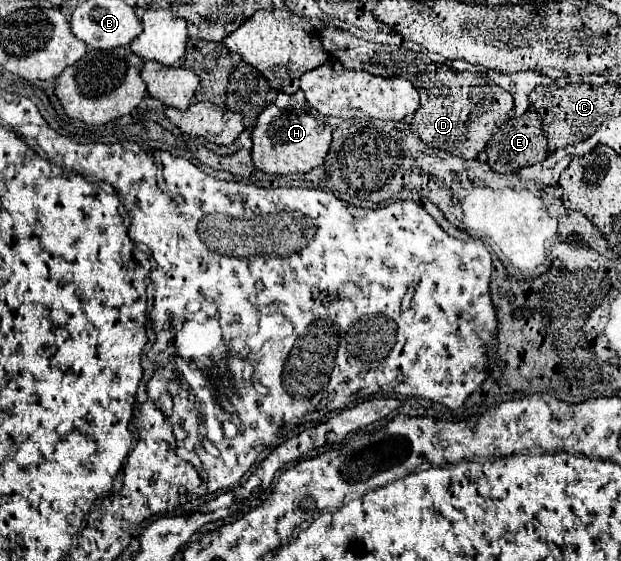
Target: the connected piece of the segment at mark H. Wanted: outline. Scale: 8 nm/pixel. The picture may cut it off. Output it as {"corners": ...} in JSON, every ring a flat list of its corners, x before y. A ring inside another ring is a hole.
{"corners":[[268,105,256,121,252,143,252,161,256,169,280,175,308,173,324,163,332,143,332,127,316,121,308,111,278,109,276,105]]}

